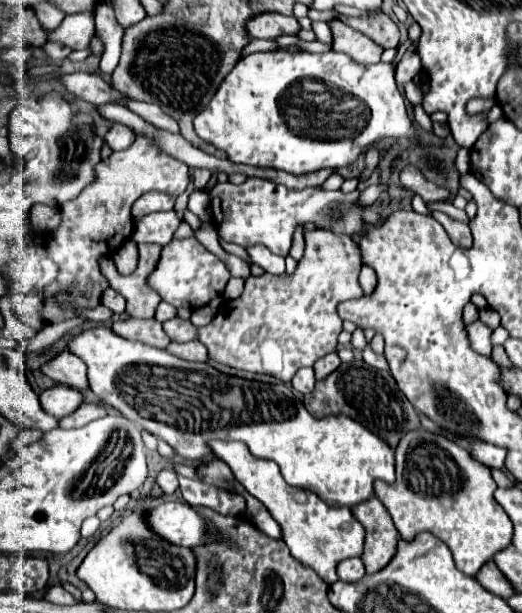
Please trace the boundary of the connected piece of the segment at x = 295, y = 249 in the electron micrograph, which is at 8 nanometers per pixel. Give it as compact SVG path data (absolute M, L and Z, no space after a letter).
M298 227L292 239L292 249L290 249L290 257L294 257L296 261L300 261L304 255L304 227Z

